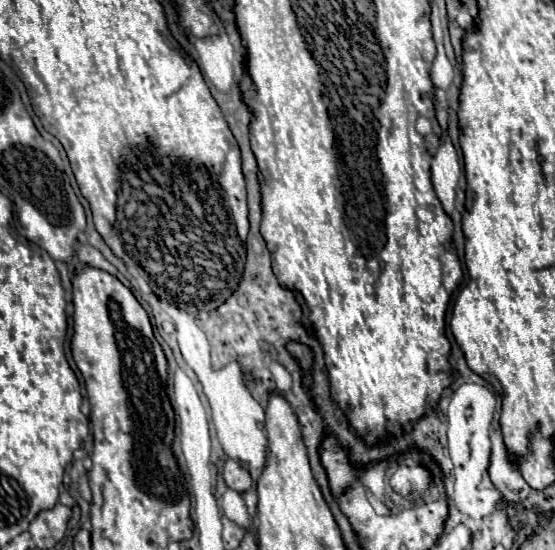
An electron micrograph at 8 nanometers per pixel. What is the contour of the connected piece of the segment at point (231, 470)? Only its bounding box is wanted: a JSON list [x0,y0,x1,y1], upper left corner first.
[223,460,251,494]

